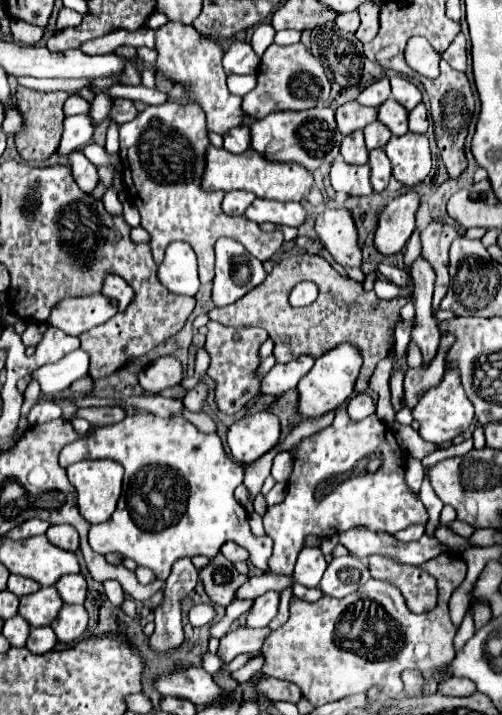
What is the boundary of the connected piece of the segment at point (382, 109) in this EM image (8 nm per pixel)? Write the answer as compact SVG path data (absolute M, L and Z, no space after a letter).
M393 98L379 106L379 122L383 122L391 134L403 136L407 132L407 110Z

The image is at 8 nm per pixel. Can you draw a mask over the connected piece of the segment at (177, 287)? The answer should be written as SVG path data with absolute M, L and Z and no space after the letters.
M171 242L159 266L159 280L173 294L195 296L199 290L197 256L187 242Z

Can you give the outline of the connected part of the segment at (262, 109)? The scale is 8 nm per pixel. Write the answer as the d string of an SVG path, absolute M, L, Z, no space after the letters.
M301 42L293 46L277 46L271 44L261 56L261 64L257 70L257 88L243 96L243 110L251 118L265 118L271 112L279 110L307 110L325 102L329 98L331 84L321 66L319 58L315 58Z

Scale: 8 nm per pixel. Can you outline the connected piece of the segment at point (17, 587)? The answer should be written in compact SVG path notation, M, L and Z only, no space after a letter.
M11 574L9 576L9 584L7 584L7 590L11 590L15 596L27 596L27 594L33 594L37 592L41 586L31 580L31 578L25 578L25 576L17 576L17 574Z

